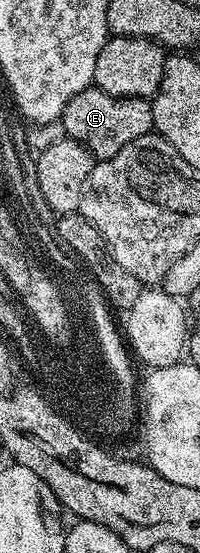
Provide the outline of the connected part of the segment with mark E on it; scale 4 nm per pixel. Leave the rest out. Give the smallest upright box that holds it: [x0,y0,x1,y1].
[64,87,152,159]

